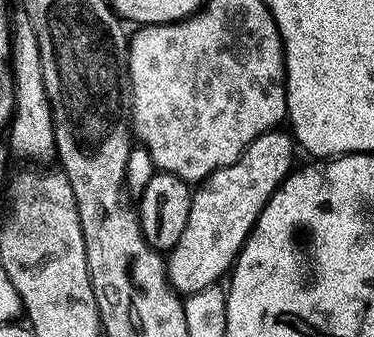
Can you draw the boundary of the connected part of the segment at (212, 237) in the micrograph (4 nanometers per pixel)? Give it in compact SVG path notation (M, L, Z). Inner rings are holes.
M286 129L266 130L247 145L243 155L233 160L233 164L214 170L198 183L191 196L185 230L165 258L167 279L174 291L183 296L195 294L214 287L219 282L218 278L230 271L239 256L239 249L255 227L259 213L277 187L282 186L288 174L292 173L296 165L295 150L297 143Z

